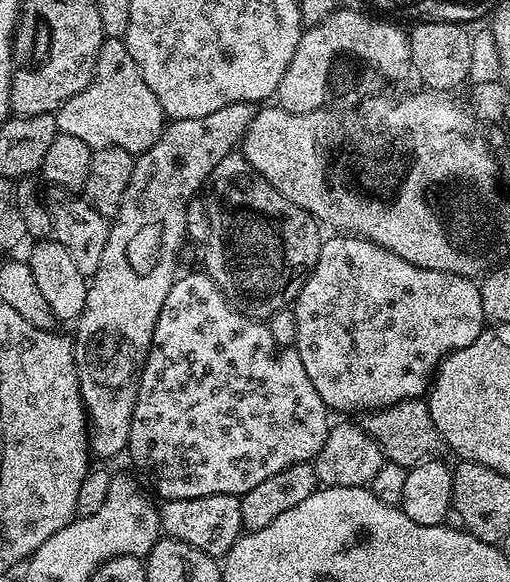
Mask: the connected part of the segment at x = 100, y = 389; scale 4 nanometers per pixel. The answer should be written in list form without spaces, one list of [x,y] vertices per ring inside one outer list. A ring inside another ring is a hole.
[[[245,101],[220,107],[220,111],[212,111],[212,115],[171,120],[163,128],[160,139],[156,139],[152,147],[135,156],[130,185],[126,189],[120,211],[113,218],[110,227],[110,242],[104,247],[100,267],[92,274],[88,285],[86,310],[76,322],[76,341],[80,346],[76,357],[78,382],[82,402],[86,404],[88,425],[92,430],[90,448],[95,458],[114,457],[130,444],[132,411],[138,402],[142,369],[150,354],[150,344],[154,342],[154,328],[158,326],[164,299],[168,299],[168,291],[172,291],[180,273],[178,256],[182,253],[182,241],[187,240],[188,203],[203,192],[201,189],[204,189],[204,183],[213,177],[220,159],[229,157],[239,148],[258,110],[259,106],[255,102]]]

